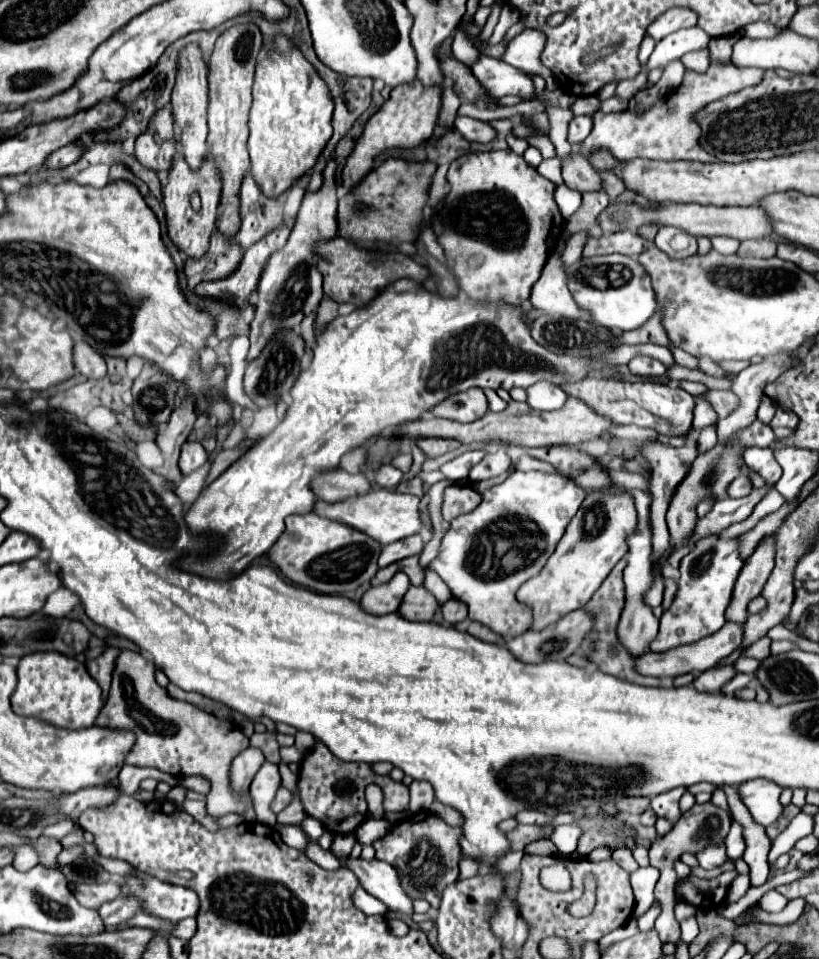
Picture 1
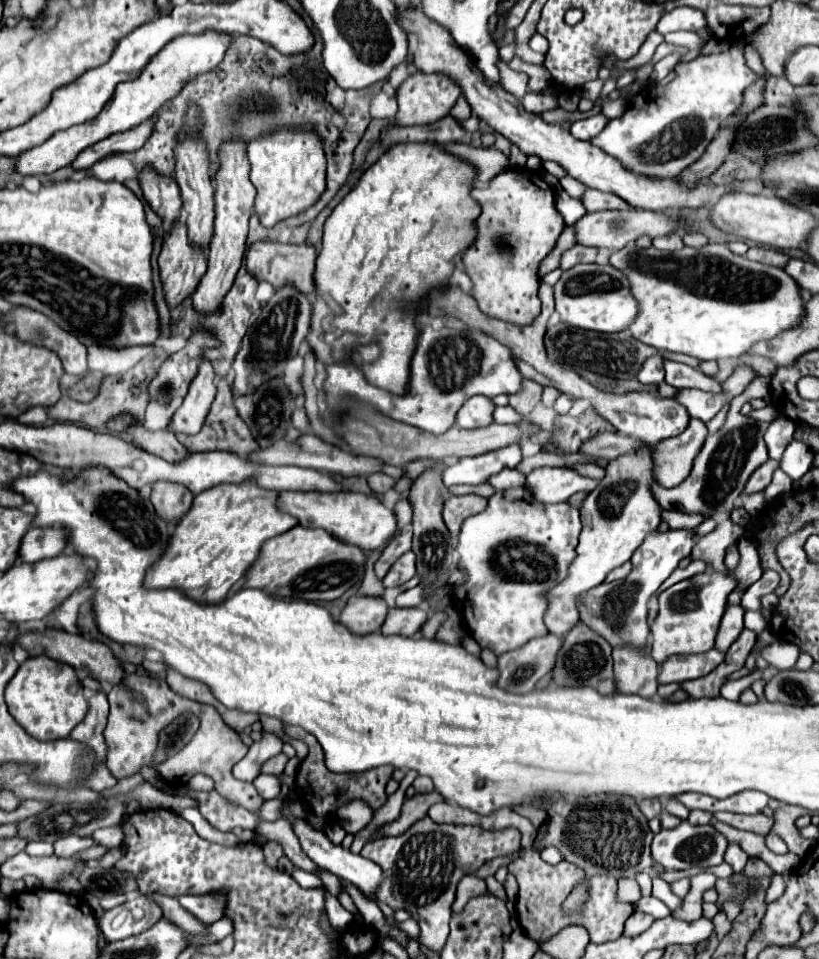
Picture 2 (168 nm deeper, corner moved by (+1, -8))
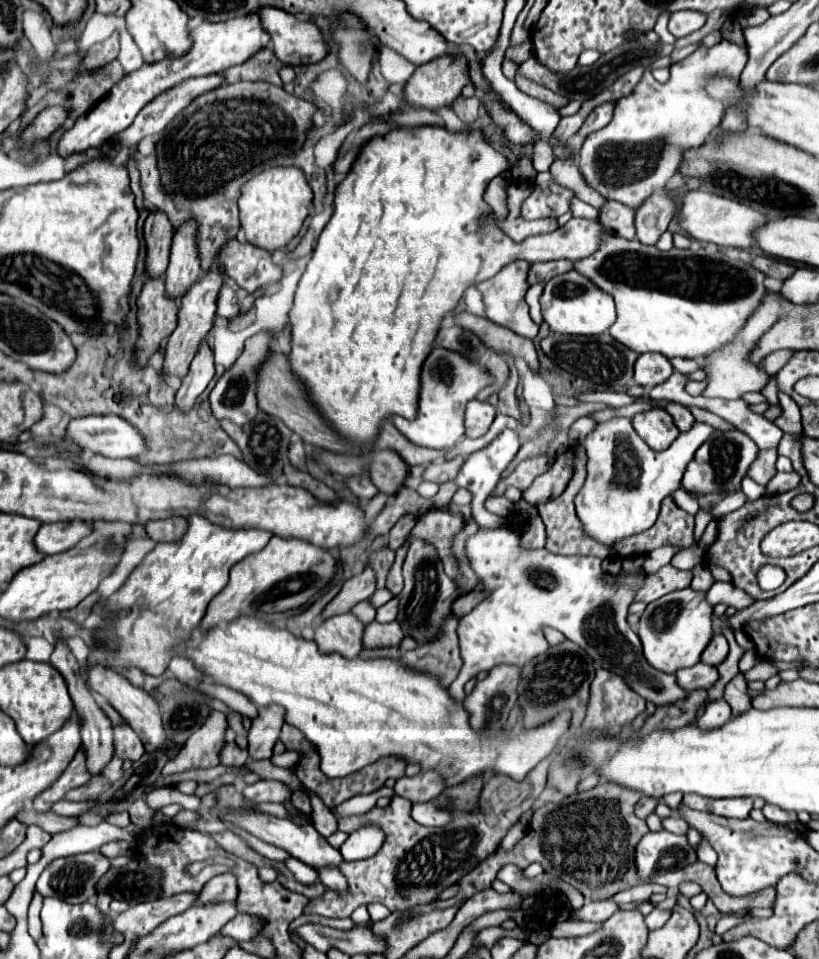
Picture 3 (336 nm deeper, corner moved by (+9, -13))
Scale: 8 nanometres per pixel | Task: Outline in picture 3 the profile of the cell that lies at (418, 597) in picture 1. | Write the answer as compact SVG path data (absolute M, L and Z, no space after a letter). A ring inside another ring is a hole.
M372 621L364 629L364 647L366 649L378 649L378 647L398 647L400 641L404 639L402 627L398 621L392 623L376 623Z

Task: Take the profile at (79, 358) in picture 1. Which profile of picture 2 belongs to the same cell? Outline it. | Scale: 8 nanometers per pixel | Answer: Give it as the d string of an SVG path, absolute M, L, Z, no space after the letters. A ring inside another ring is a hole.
M16 306L8 316L6 322L14 324L14 332L20 340L36 344L36 346L46 346L48 350L54 350L58 358L62 360L62 366L68 374L74 376L86 376L88 364L86 364L86 346L80 344L72 334L56 326L48 316Z

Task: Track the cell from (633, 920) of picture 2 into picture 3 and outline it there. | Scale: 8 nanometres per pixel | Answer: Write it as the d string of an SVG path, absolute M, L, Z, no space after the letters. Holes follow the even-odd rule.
M654 909L654 911L646 917L648 929L660 929L660 927L670 919L670 915L672 915L672 909L668 909L668 911L664 911L664 909Z

